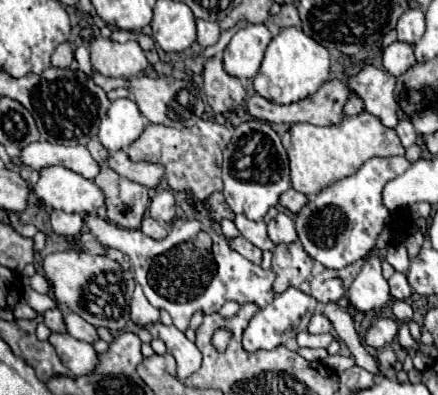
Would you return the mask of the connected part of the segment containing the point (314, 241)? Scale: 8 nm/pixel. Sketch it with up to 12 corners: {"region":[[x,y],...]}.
{"region":[[373,157],[309,197],[303,249],[329,269],[373,251],[387,181],[405,157]]}

